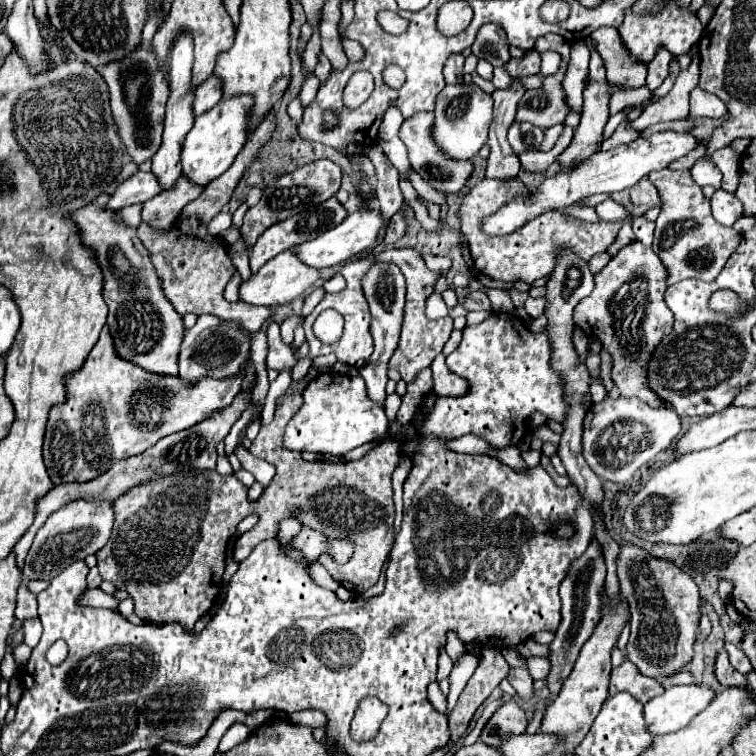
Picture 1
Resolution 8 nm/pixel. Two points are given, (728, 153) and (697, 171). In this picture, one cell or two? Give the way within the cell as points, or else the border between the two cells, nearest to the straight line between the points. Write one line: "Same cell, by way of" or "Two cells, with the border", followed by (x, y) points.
Two cells, with the border (709, 157), (710, 160), (719, 168), (719, 171), (723, 174), (722, 188)

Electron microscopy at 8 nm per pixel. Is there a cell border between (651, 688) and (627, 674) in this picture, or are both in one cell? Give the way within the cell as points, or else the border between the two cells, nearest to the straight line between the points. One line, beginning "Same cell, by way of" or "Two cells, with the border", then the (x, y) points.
Same cell, by way of (635, 685)

